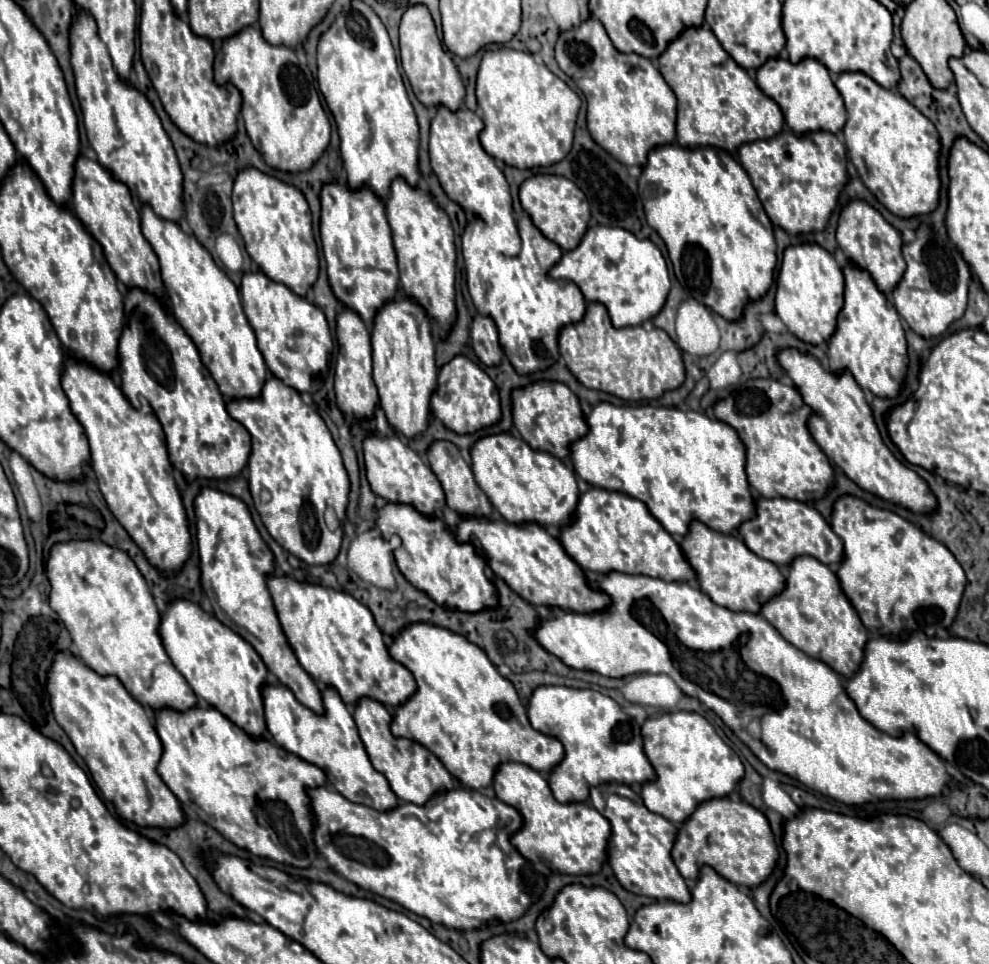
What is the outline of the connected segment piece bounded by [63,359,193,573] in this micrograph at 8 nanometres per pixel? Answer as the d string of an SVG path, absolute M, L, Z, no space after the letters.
M75 359L65 363L63 391L89 439L91 467L111 513L149 557L149 565L161 569L161 573L179 573L191 557L193 541L167 457L165 435L151 407L143 399L143 407L135 409L109 375Z

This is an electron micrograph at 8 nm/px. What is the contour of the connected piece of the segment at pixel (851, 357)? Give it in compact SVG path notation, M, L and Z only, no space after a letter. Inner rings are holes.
M847 265L845 273L845 307L839 313L835 335L827 343L829 367L835 375L849 371L855 381L877 397L897 397L903 389L907 375L907 341L901 317L893 303L873 283L871 275L857 267Z

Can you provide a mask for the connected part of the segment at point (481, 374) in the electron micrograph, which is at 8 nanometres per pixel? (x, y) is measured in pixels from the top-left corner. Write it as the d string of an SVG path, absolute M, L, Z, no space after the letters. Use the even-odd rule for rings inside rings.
M457 355L451 363L441 367L439 387L433 393L431 407L435 417L441 419L447 429L453 429L455 433L461 433L461 435L481 431L501 421L501 401L499 401L499 391L495 383L479 365L475 365L471 359L463 355Z

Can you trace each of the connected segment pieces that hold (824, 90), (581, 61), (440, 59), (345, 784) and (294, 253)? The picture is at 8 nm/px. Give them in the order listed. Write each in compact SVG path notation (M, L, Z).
M781 57L769 59L763 67L757 69L757 85L781 107L785 123L789 129L793 129L793 133L813 133L813 129L837 133L847 121L845 105L837 93L837 87L833 85L831 73L817 59L803 59L797 65Z
M589 17L577 29L561 31L555 45L559 67L577 83L587 99L587 129L597 145L623 165L643 167L651 149L675 141L677 99L653 61L635 53L619 53L601 21Z
M415 5L405 11L399 27L399 37L401 37L401 67L405 71L405 77L411 83L415 97L425 107L445 105L447 109L453 109L453 111L461 109L463 97L465 97L465 85L461 81L461 75L451 55L447 55L441 47L441 41L435 33L435 25L427 7Z
M267 685L263 689L263 701L265 701L265 721L267 721L271 739L277 745L281 745L285 751L325 771L325 775L329 777L327 779L329 785L337 793L341 793L345 799L353 803L367 805L377 811L393 809L393 805L399 805L399 799L391 791L387 779L379 771L375 771L375 767L371 765L367 751L363 747L363 741L357 733L355 721L347 705L335 693L335 689L329 687L323 691L325 715L317 715L305 705L301 705L287 687Z
M253 167L241 171L233 187L233 213L249 257L259 269L277 283L283 283L299 297L305 297L319 275L319 255L313 237L311 211L303 193L269 177Z

